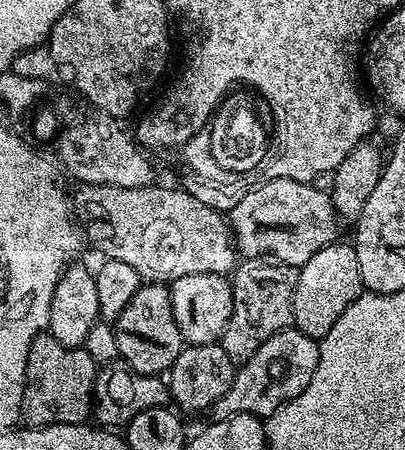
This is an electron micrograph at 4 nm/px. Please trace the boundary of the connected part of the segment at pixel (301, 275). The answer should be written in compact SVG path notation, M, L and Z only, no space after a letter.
M337 240L320 248L297 271L292 300L293 329L315 340L322 339L330 331L332 324L340 320L344 308L355 302L363 290L360 264L356 264L356 252L349 241Z

